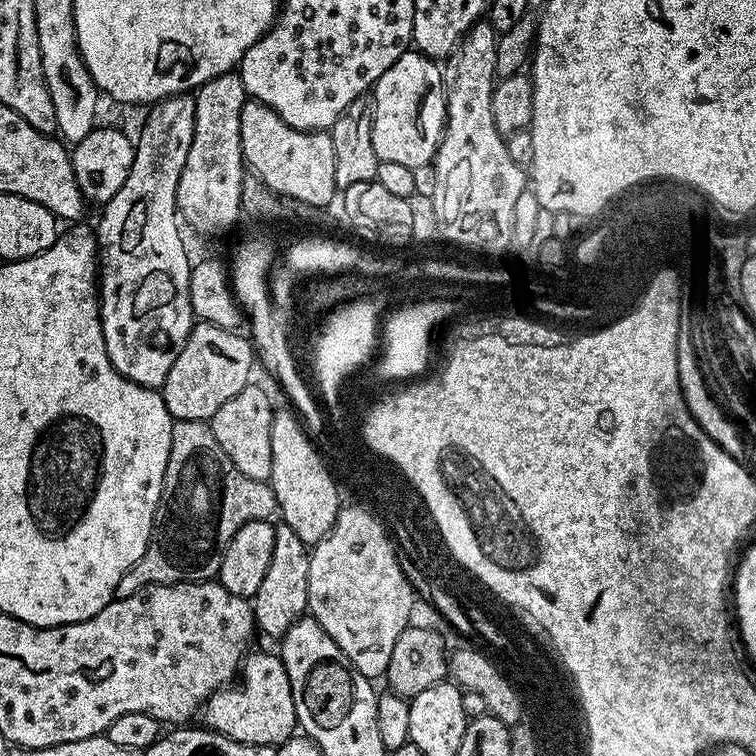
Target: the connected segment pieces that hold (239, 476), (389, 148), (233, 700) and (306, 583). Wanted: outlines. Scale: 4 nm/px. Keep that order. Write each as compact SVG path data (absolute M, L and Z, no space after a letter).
M203 420L175 421L172 425L170 458L166 462L164 485L154 514L148 545L142 558L138 558L138 562L126 573L122 582L118 582L115 599L126 598L148 584L183 584L212 580L220 571L224 551L226 546L230 546L230 538L238 534L240 527L251 520L272 520L277 512L276 495L271 483L246 478L246 474L242 474L242 470L238 470L238 466L234 466L234 462L226 458L226 450L218 446L218 438L214 438L211 423Z
M415 50L402 53L398 62L376 80L370 103L374 154L380 161L399 162L413 169L435 161L448 118L444 74L437 61Z
M249 651L245 655L238 682L213 692L202 705L203 727L227 734L240 744L285 744L297 731L294 694L290 690L290 678L279 655Z
M283 522L276 524L274 530L274 554L270 554L270 566L266 578L258 586L255 596L251 597L252 612L256 616L259 631L268 636L279 638L308 612L308 587L310 586L310 548Z

